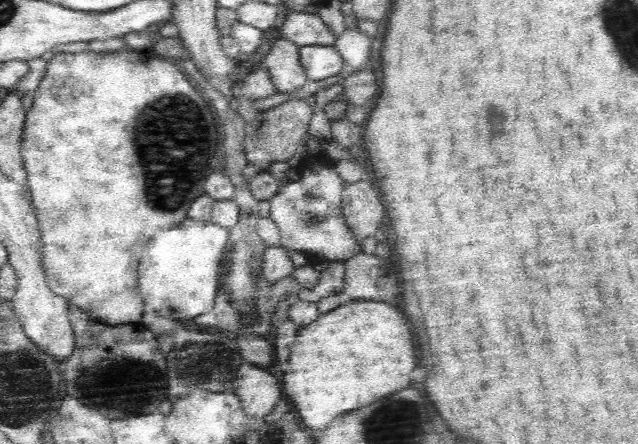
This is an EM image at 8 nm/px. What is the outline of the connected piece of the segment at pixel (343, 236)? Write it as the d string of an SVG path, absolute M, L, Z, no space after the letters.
M333 164L305 167L298 181L281 185L278 193L269 199L269 219L279 228L279 245L294 256L313 253L331 262L345 261L346 258L362 252L361 241L348 228L344 218L341 193L345 186Z

